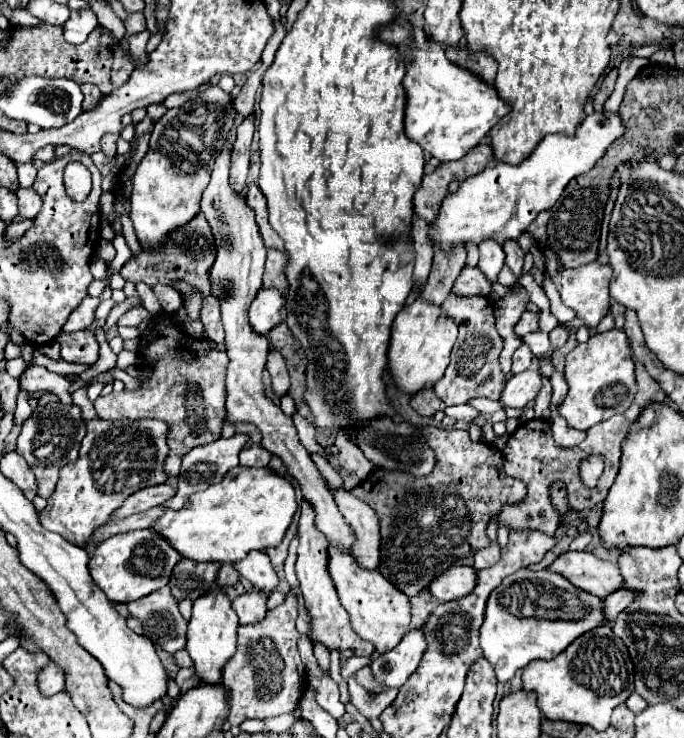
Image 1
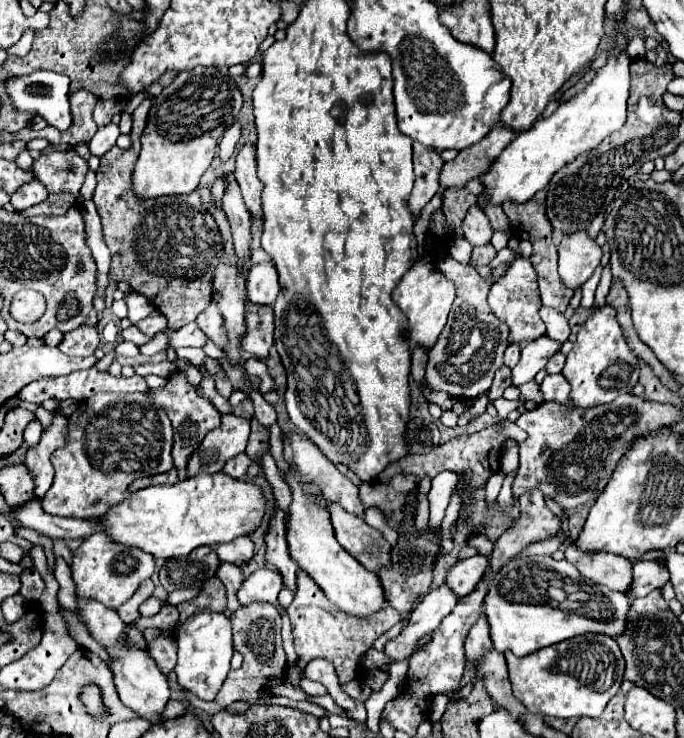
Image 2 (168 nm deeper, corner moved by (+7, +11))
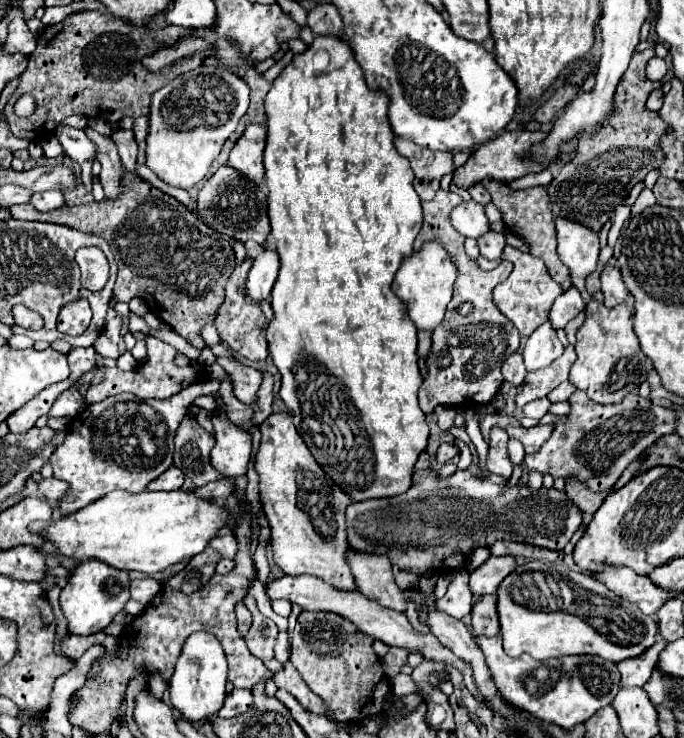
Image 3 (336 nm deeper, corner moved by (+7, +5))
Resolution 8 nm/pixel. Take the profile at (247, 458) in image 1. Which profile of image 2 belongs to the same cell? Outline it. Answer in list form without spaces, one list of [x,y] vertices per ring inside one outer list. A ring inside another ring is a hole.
[[[242,452],[240,456],[228,460],[228,464],[224,466],[224,472],[228,472],[228,476],[232,476],[232,478],[244,478],[248,468],[250,468],[250,464],[252,464],[250,456],[246,452]]]

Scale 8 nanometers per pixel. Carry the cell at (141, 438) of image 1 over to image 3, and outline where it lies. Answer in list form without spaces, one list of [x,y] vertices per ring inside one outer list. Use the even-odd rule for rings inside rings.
[[[208,380],[188,386],[180,394],[164,400],[140,400],[134,394],[118,394],[102,402],[88,404],[72,420],[64,442],[50,458],[54,478],[70,484],[70,490],[58,502],[60,512],[64,516],[74,514],[118,488],[128,492],[142,492],[146,486],[148,490],[180,490],[184,474],[172,466],[174,434],[192,400],[202,394],[216,394],[218,388],[218,380]]]

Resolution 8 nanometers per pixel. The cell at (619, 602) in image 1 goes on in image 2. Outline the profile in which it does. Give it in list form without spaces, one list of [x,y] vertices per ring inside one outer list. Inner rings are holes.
[[[656,560],[650,562],[634,562],[632,568],[632,584],[626,590],[626,598],[632,602],[636,598],[642,598],[646,594],[650,594],[656,588],[662,588],[662,584],[668,582],[668,572],[666,568],[660,568],[660,564],[656,564]]]

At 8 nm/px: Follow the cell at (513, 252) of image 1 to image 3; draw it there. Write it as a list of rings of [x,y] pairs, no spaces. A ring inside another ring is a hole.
[[[478,182],[476,186],[470,186],[468,192],[470,192],[470,196],[472,196],[478,204],[482,204],[482,206],[486,206],[486,204],[490,202],[490,194],[488,194],[488,190],[486,190],[480,182]]]

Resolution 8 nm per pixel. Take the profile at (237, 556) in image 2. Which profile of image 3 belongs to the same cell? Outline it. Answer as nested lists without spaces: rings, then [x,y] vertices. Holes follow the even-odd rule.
[[[226,534],[226,536],[216,536],[210,540],[210,546],[214,550],[218,550],[224,558],[234,558],[236,550],[238,550],[238,542],[232,534]]]

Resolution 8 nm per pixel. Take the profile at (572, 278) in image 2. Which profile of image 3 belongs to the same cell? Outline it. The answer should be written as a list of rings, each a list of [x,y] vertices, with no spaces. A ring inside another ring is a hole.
[[[556,218],[558,256],[572,274],[572,284],[586,294],[586,278],[596,270],[598,262],[598,234],[568,218]]]

